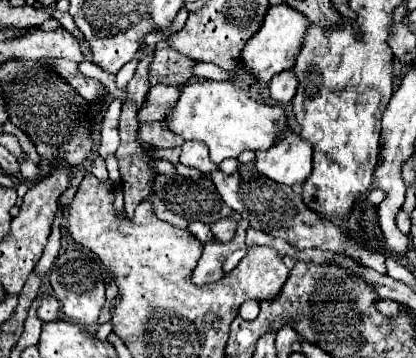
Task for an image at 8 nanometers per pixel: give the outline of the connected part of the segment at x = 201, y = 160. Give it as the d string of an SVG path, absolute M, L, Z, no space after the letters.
M184 142L182 144L182 154L180 154L180 164L190 166L200 170L202 174L210 174L218 170L218 166L208 158L208 148L200 142Z

